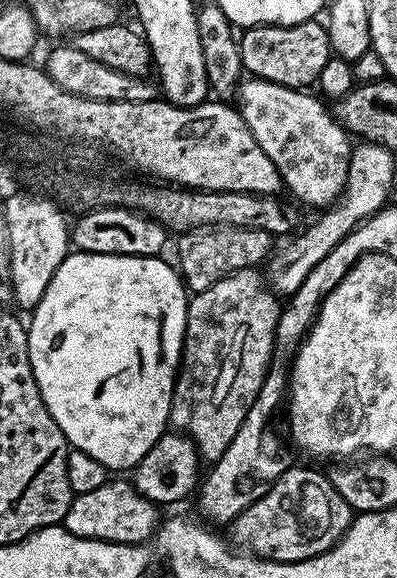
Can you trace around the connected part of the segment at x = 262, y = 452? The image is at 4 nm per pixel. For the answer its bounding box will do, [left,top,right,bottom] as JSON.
[195,364,290,526]

